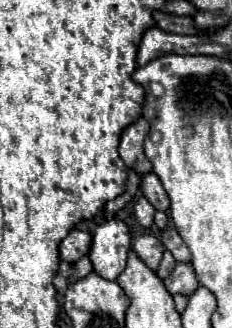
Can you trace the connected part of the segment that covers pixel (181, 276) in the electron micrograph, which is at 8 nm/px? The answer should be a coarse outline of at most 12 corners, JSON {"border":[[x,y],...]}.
{"border":[[177,263],[163,279],[171,295],[191,295],[199,281],[193,267]]}

